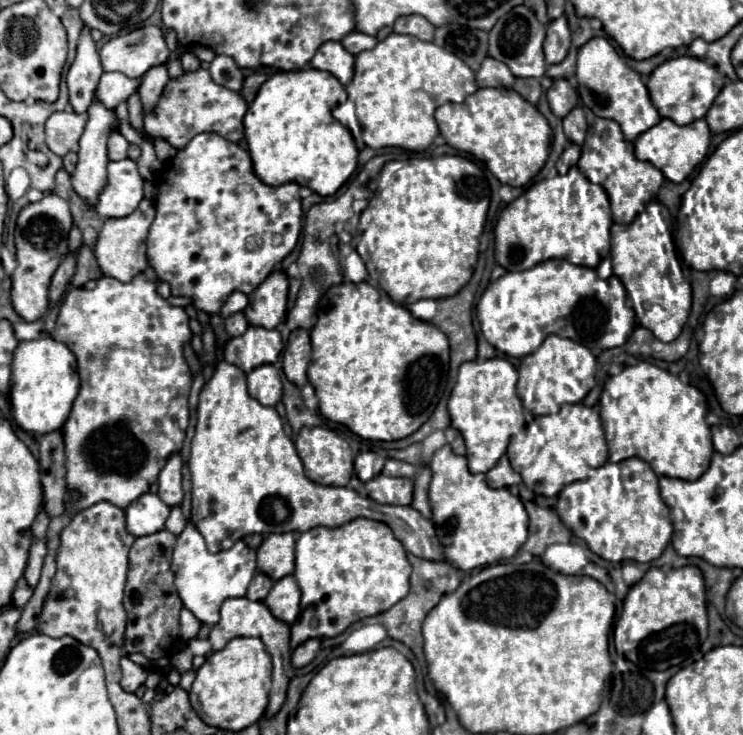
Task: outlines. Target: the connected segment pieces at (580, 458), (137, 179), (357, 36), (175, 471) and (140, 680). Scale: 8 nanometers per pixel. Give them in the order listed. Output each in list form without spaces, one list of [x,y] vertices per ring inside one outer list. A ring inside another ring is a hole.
[[[583,403],[567,405],[557,415],[536,417],[509,443],[511,467],[521,473],[523,483],[545,497],[555,497],[565,485],[585,479],[589,469],[607,463],[607,443],[600,415]]]
[[[121,159],[109,161],[107,185],[97,197],[97,213],[103,219],[121,219],[131,215],[143,199],[143,177],[135,161]]]
[[[351,31],[349,35],[345,35],[341,39],[341,45],[351,53],[351,55],[359,55],[365,49],[373,49],[377,45],[377,39],[371,35],[363,35],[357,31]]]
[[[173,453],[165,467],[159,473],[159,497],[169,505],[169,507],[177,507],[183,501],[183,487],[181,487],[181,455]]]
[[[123,657],[121,659],[121,671],[123,671],[123,677],[121,677],[121,687],[123,691],[127,693],[133,693],[137,687],[141,687],[147,679],[147,671],[145,667],[141,665],[135,665],[129,657]]]

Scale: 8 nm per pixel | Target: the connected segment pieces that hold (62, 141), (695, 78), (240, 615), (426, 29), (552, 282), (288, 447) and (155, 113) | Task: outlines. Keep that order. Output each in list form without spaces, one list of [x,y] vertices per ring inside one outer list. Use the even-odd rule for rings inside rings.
[[[73,111],[53,113],[45,125],[47,147],[59,157],[65,157],[69,151],[79,151],[79,137],[83,133],[85,123],[87,113],[83,115],[75,115]]]
[[[697,57],[669,59],[663,65],[659,65],[647,81],[651,101],[655,103],[659,115],[673,119],[679,125],[687,125],[693,123],[695,119],[703,119],[723,85],[725,85],[725,75],[719,73],[717,67]]]
[[[239,597],[239,599],[227,599],[223,605],[221,605],[221,621],[217,625],[211,627],[211,635],[209,635],[209,641],[213,645],[213,651],[219,651],[223,649],[231,639],[235,637],[259,637],[267,651],[271,653],[273,657],[273,687],[271,687],[271,693],[269,693],[269,707],[265,711],[265,717],[273,717],[279,713],[281,705],[285,703],[285,697],[287,697],[287,685],[289,685],[289,677],[287,677],[287,671],[291,667],[291,649],[289,649],[289,627],[285,623],[279,623],[271,611],[267,611],[267,607],[263,603],[255,603],[255,601],[249,601],[247,597]]]
[[[421,15],[399,17],[393,25],[393,33],[407,33],[407,35],[413,35],[421,41],[433,41],[433,31],[435,31],[435,27],[427,19],[423,19]]]
[[[549,259],[527,271],[505,273],[493,281],[477,303],[477,319],[485,339],[509,357],[533,353],[551,333],[563,333],[563,337],[599,353],[623,345],[635,327],[635,313],[627,307],[626,296],[622,281],[615,275],[603,280],[591,267]]]
[[[219,361],[215,375],[209,383],[203,385],[199,395],[199,411],[197,411],[197,427],[195,437],[191,441],[191,457],[189,457],[189,471],[191,471],[191,523],[203,535],[207,549],[211,553],[227,551],[233,547],[235,541],[243,539],[245,535],[253,533],[289,533],[289,531],[309,531],[313,527],[339,527],[349,523],[357,517],[375,519],[387,523],[395,537],[405,545],[405,549],[417,557],[441,561],[441,547],[435,535],[435,526],[432,521],[425,519],[413,507],[395,507],[395,505],[381,505],[369,497],[361,497],[357,491],[349,487],[327,487],[317,485],[303,473],[303,463],[295,451],[293,441],[283,431],[283,421],[275,407],[265,407],[257,399],[251,399],[247,393],[247,377],[235,365],[227,361]],[[275,499],[283,499],[289,509],[289,517],[283,521],[275,519],[273,503]]]
[[[199,69],[195,73],[185,73],[181,79],[175,81],[171,79],[159,99],[159,105],[151,113],[145,113],[143,123],[149,135],[161,137],[167,143],[171,143],[175,149],[179,149],[185,147],[197,133],[203,131],[219,133],[225,139],[237,143],[243,137],[245,113],[247,113],[247,103],[239,93],[223,85],[217,85],[207,69]]]

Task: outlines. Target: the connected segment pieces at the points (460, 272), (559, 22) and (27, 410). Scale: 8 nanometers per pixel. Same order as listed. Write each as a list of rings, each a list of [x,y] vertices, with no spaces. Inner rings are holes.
[[[441,155],[441,157],[427,157],[427,159],[419,159],[419,157],[411,157],[405,161],[389,161],[385,163],[379,177],[379,187],[373,195],[373,199],[369,201],[369,207],[361,213],[359,225],[361,228],[361,237],[357,233],[355,239],[355,251],[359,253],[361,259],[367,265],[369,277],[373,281],[377,281],[379,288],[383,289],[395,303],[401,305],[411,305],[419,299],[441,299],[441,297],[451,297],[455,295],[473,275],[475,263],[477,263],[477,249],[479,249],[479,235],[483,233],[483,225],[485,225],[485,217],[487,217],[487,209],[489,209],[489,183],[485,179],[485,173],[469,159],[461,157],[461,155]]]
[[[559,17],[553,19],[547,25],[547,37],[543,43],[543,51],[545,51],[545,61],[549,65],[561,63],[567,57],[567,51],[571,47],[571,31],[567,25],[567,17]]]
[[[43,337],[35,341],[21,341],[13,355],[11,365],[11,407],[15,423],[33,435],[59,431],[67,421],[73,399],[79,391],[79,373],[75,355],[67,345]]]

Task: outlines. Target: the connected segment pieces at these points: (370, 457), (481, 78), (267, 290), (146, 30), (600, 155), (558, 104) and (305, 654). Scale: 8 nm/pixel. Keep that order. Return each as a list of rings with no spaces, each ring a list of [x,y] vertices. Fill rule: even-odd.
[[[365,451],[357,455],[357,459],[354,460],[354,469],[357,477],[362,482],[367,482],[381,472],[384,464],[383,457],[373,451]]]
[[[487,57],[477,71],[477,87],[503,87],[511,89],[515,83],[515,77],[511,75],[509,67],[505,63],[499,63],[497,59]]]
[[[273,271],[251,295],[245,309],[249,325],[275,329],[287,313],[287,275]]]
[[[139,27],[127,35],[111,37],[101,49],[101,65],[105,71],[119,71],[127,77],[141,77],[151,67],[165,65],[169,49],[159,27]]]
[[[587,111],[587,121],[589,121],[589,131],[581,147],[581,159],[577,167],[579,171],[583,171],[583,175],[587,175],[591,183],[599,183],[607,191],[611,201],[613,221],[631,223],[631,219],[635,219],[635,215],[639,215],[639,211],[643,211],[643,207],[657,197],[665,177],[657,167],[651,167],[651,163],[643,163],[635,159],[633,143],[623,137],[617,121],[601,119],[591,111]]]
[[[565,77],[553,79],[553,85],[547,91],[547,101],[549,101],[551,111],[557,117],[565,117],[577,105],[577,101],[579,101],[577,89]]]
[[[309,639],[307,643],[301,643],[295,651],[293,651],[293,667],[305,667],[309,665],[319,649],[319,639]]]

